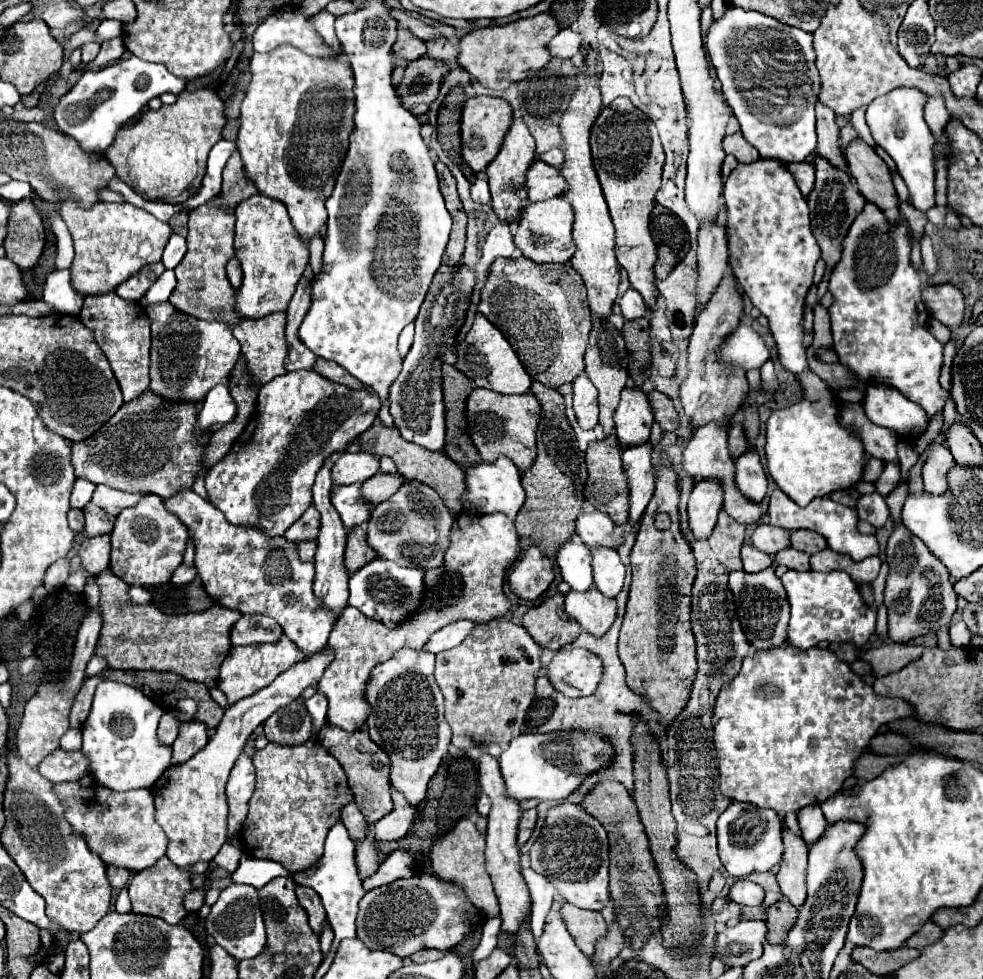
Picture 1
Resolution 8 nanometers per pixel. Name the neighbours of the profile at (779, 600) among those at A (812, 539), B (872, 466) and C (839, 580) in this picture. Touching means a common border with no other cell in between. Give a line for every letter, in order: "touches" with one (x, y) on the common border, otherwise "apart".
A: apart
B: apart
C: touches (789, 610)

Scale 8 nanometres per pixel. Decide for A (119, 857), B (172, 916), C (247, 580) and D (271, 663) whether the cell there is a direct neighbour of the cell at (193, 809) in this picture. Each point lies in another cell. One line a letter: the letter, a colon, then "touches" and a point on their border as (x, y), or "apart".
A: touches (157, 822)
B: touches (188, 865)
C: touches (315, 652)
D: touches (267, 684)

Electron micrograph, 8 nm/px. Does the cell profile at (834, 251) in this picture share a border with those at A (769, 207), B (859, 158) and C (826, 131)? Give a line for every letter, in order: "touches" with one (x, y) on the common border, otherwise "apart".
A: touches (811, 228)
B: touches (857, 188)
C: touches (831, 164)

